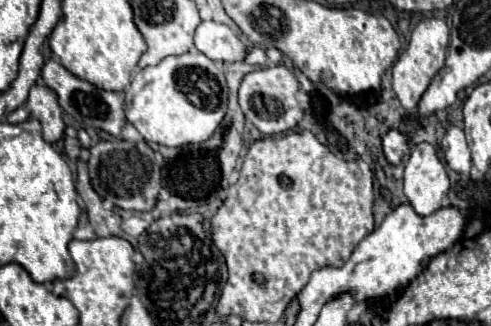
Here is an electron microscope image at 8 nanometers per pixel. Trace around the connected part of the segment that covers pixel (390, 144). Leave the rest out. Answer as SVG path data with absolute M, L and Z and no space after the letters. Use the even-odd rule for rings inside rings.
M388 130L382 136L382 152L392 166L398 166L402 162L402 158L410 152L408 134L400 132L400 130Z

